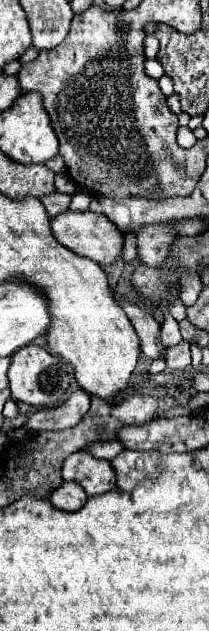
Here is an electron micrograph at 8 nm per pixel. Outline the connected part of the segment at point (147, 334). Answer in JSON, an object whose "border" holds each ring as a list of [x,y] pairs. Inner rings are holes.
{"border":[[[113,293],[113,297],[115,297],[115,301],[123,307],[123,311],[125,311],[125,315],[129,317],[133,329],[137,331],[137,335],[139,335],[139,339],[141,339],[141,351],[143,351],[149,359],[159,359],[159,357],[163,357],[163,355],[159,353],[159,351],[163,349],[163,345],[161,345],[161,341],[159,341],[159,321],[157,321],[149,311],[141,309],[139,305],[135,305],[135,303],[123,299],[123,297],[119,297],[119,295],[115,295],[115,293]]]}

